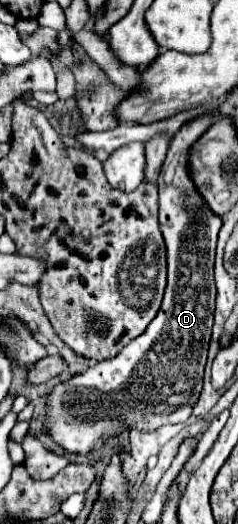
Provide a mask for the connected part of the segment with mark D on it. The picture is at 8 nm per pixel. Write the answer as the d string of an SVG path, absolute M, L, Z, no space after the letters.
M199 117L187 125L175 135L175 139L169 143L167 159L161 167L159 175L159 223L161 233L165 237L167 245L167 289L161 303L159 313L147 325L147 329L135 337L127 347L121 349L121 353L113 359L97 363L97 367L89 367L83 373L77 373L73 379L59 383L55 391L49 395L47 403L47 429L53 441L57 441L61 447L73 451L73 453L91 453L93 449L101 449L103 443L115 435L121 429L137 427L139 431L153 431L167 423L183 423L189 419L193 405L199 399L201 385L203 385L203 369L207 359L207 347L211 339L211 327L213 327L213 311L215 311L215 281L213 281L213 261L215 261L215 243L217 233L221 229L221 217L213 215L209 207L205 205L203 197L197 193L189 169L187 169L187 157L189 149L199 139L201 133L215 121L213 117Z

